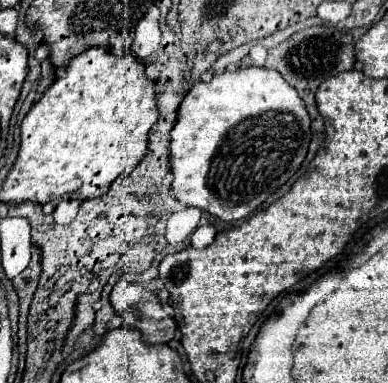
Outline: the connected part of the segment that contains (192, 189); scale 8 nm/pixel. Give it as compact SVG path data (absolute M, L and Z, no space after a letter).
M256 66L226 70L222 74L216 74L210 82L198 82L194 88L190 88L190 92L186 94L186 98L182 100L182 104L178 108L178 118L174 122L174 128L170 130L170 170L174 176L172 192L180 204L196 206L204 212L210 212L212 216L218 216L224 222L234 222L234 220L246 218L256 208L260 208L270 194L274 194L282 184L286 184L296 174L302 160L306 158L308 142L310 142L310 116L306 112L306 106L304 106L302 98L298 96L298 92L278 72L268 70L268 68L256 68Z

